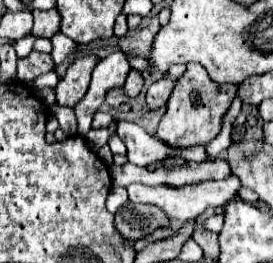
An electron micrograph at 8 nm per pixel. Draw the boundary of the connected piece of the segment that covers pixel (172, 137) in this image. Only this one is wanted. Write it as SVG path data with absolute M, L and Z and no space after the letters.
M187 64L185 74L177 80L171 92L167 112L161 118L155 138L159 138L171 148L189 148L189 146L209 144L219 134L223 116L230 108L238 89L237 84L215 84L201 64Z

